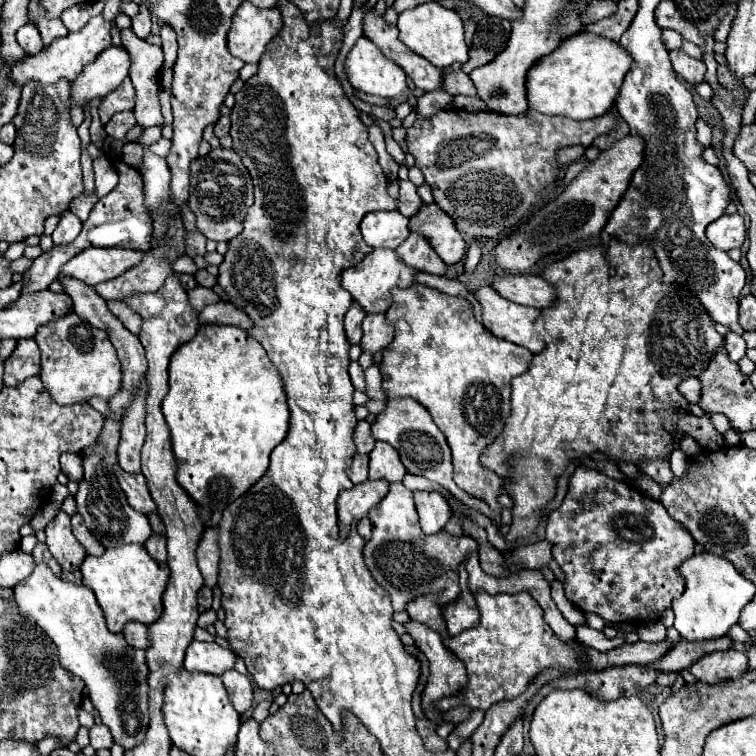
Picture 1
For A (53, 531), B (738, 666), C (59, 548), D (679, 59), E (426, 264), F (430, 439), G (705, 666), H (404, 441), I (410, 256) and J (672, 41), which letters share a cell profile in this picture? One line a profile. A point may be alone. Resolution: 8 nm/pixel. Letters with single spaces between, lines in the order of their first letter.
A C
B G
D
E I
F H
J

